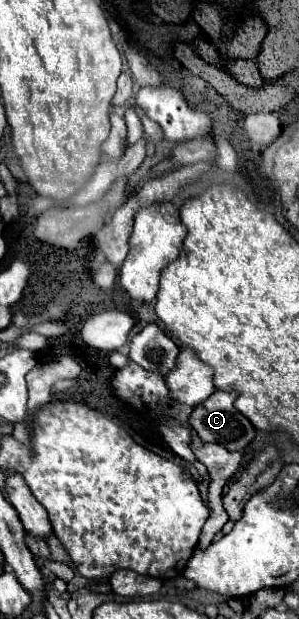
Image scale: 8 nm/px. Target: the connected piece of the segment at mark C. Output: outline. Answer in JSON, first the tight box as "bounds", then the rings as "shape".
{"bounds":[189,391,255,451],"shape":[[[213,391],[213,397],[193,409],[189,423],[203,441],[221,443],[229,451],[237,451],[245,449],[255,437],[255,427],[233,407],[235,397],[235,391]]]}

